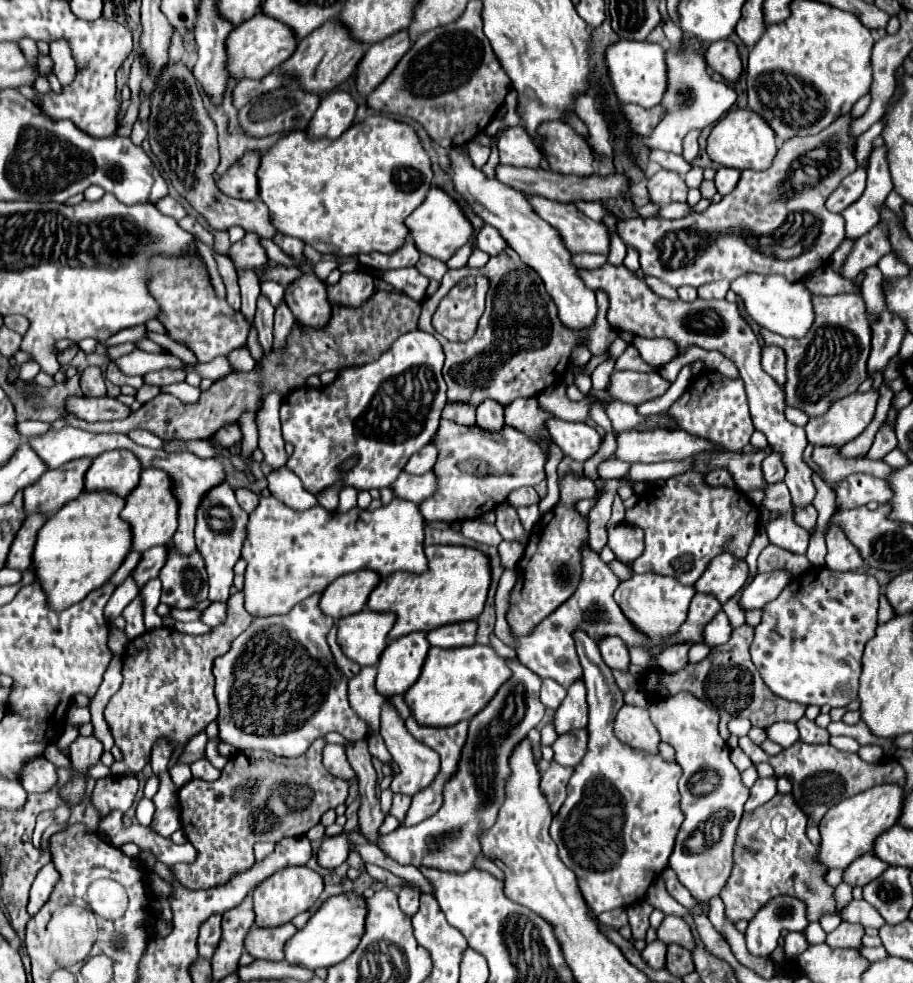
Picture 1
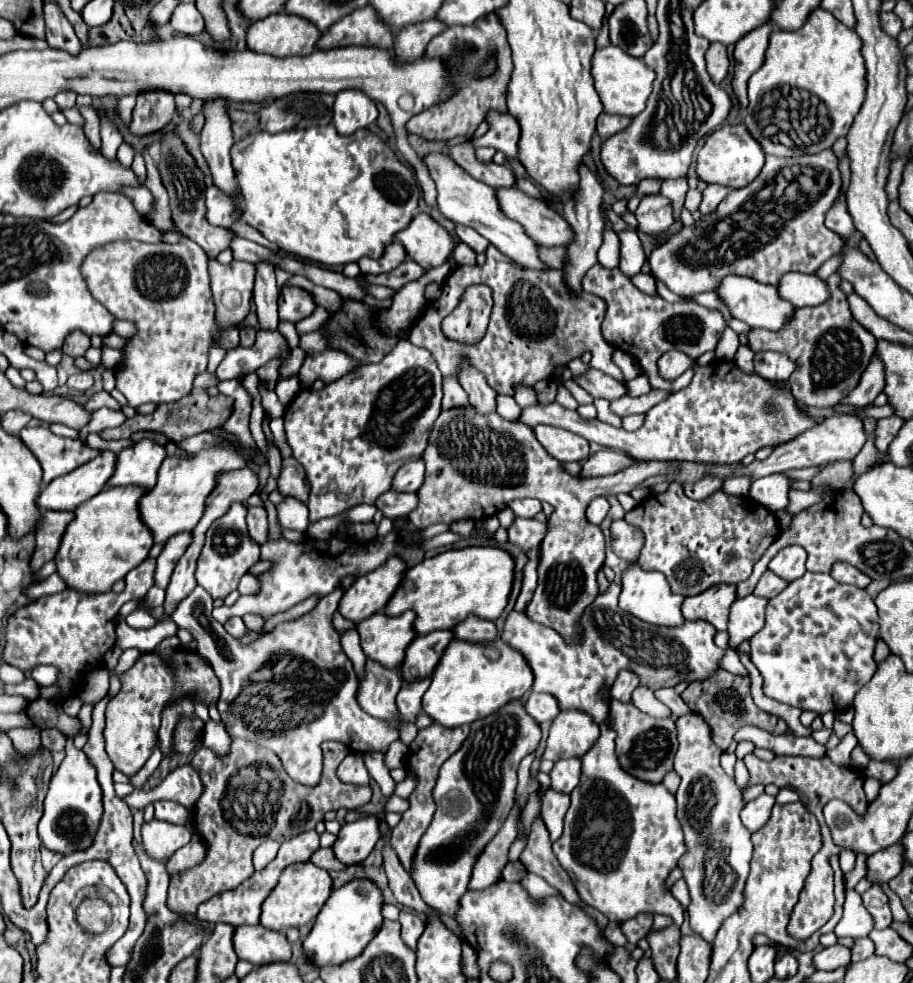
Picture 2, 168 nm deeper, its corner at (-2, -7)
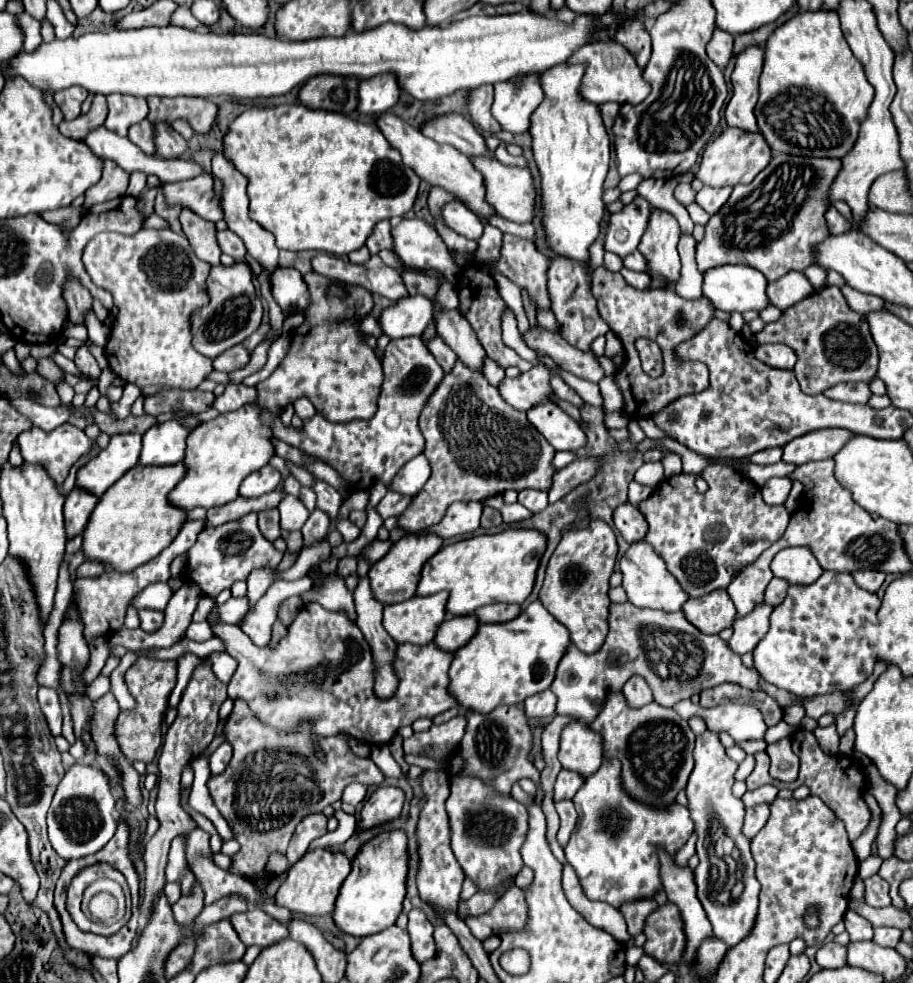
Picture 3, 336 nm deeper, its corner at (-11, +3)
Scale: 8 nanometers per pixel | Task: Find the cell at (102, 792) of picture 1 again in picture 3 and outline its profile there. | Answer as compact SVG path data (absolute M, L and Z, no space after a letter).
M229 743L219 745L219 747L211 753L211 757L209 757L211 775L213 775L213 777L215 777L215 775L221 775L221 773L225 771L229 759L231 759L231 745L229 745Z

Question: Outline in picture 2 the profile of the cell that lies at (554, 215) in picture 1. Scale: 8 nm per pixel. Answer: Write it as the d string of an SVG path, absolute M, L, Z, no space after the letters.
M494 189L498 205L502 213L520 223L526 235L538 245L546 247L564 247L570 241L570 225L566 225L564 217L560 217L554 209L550 209L544 201L528 197L524 191L510 189Z

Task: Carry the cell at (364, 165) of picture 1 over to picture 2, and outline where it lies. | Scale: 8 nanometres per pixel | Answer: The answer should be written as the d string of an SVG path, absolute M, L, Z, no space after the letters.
M334 125L290 129L276 135L254 131L238 139L232 145L230 155L244 205L242 219L258 229L270 243L278 245L286 255L322 265L346 265L362 257L378 259L394 235L406 229L418 207L420 187L414 171L398 161L388 143L368 129L348 137L338 135Z

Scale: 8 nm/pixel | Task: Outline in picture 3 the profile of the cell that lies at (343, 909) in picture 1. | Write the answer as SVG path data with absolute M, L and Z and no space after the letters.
M403 831L381 833L371 843L363 845L351 863L351 873L339 889L333 909L335 925L351 937L367 937L395 925L405 899L407 877L407 839Z

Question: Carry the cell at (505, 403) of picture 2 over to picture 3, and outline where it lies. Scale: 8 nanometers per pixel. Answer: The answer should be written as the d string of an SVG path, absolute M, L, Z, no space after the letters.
M489 357L485 359L485 365L483 365L483 375L485 375L485 379L487 379L493 387L499 387L499 383L505 379L505 371L503 371L499 365L495 365Z

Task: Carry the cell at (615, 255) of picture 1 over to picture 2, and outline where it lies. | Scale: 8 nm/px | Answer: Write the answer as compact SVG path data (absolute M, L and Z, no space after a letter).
M606 229L604 243L598 251L598 263L602 267L616 267L618 265L618 237L614 229Z

